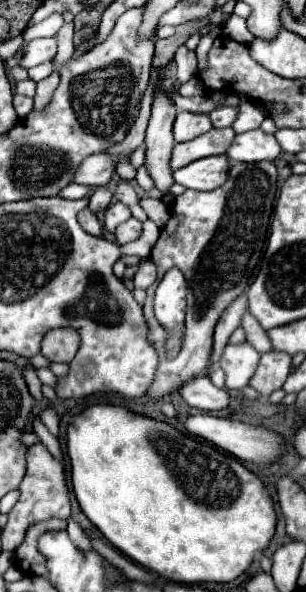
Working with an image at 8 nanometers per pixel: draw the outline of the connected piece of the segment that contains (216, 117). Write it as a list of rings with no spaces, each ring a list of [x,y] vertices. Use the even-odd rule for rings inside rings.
[[[222,107],[220,111],[212,111],[210,119],[214,127],[230,127],[234,123],[234,117],[238,115],[236,107]]]

